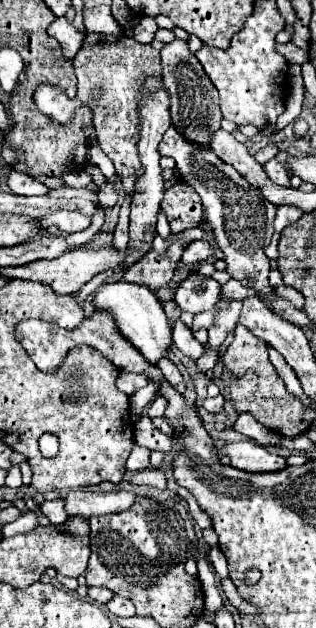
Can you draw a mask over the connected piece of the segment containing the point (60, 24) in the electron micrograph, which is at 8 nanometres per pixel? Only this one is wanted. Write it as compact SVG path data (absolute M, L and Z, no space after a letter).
M60 17L56 19L50 27L48 27L48 35L54 37L60 45L62 45L62 53L64 53L64 59L72 61L84 41L84 31L78 31L76 25L68 23L66 17Z

